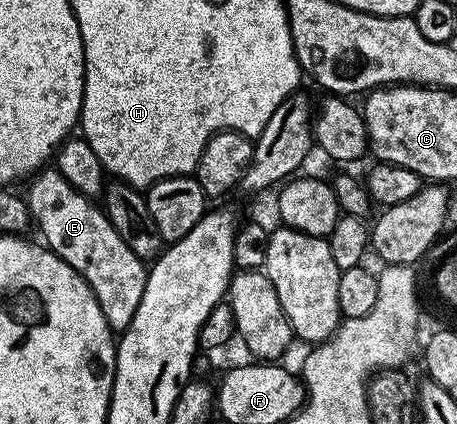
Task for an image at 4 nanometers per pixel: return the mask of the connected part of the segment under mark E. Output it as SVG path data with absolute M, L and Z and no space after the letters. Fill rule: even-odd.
M49 166L36 173L27 187L29 215L35 228L41 231L40 239L50 252L70 264L89 283L110 328L123 330L131 326L135 310L139 310L139 298L143 298L146 265L127 250L127 242L115 234L104 211L98 205L96 208L90 197L79 194L56 167Z

